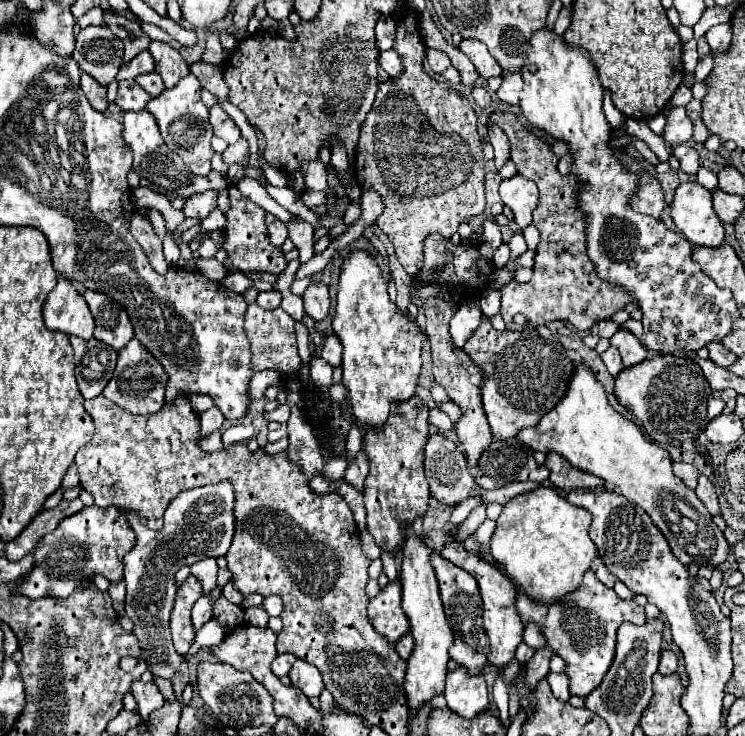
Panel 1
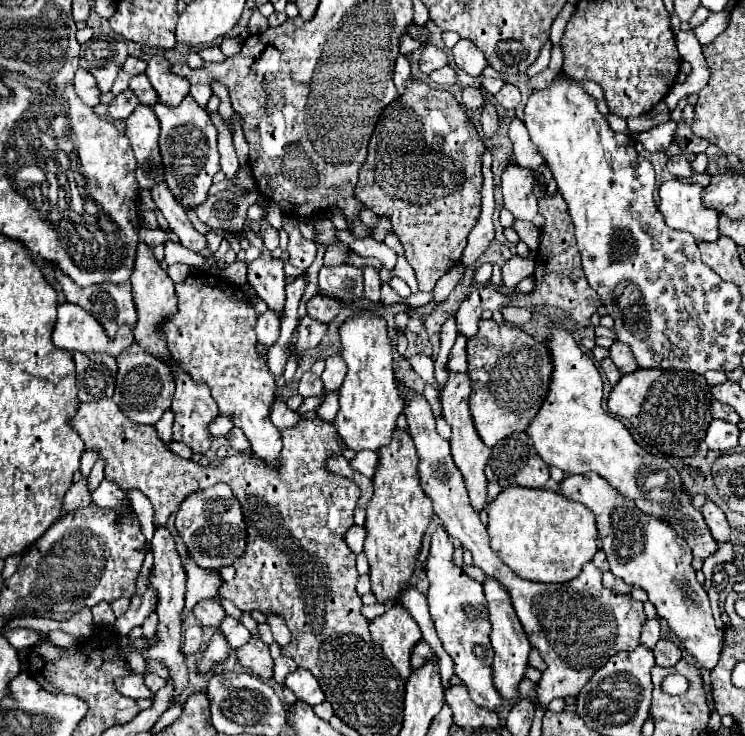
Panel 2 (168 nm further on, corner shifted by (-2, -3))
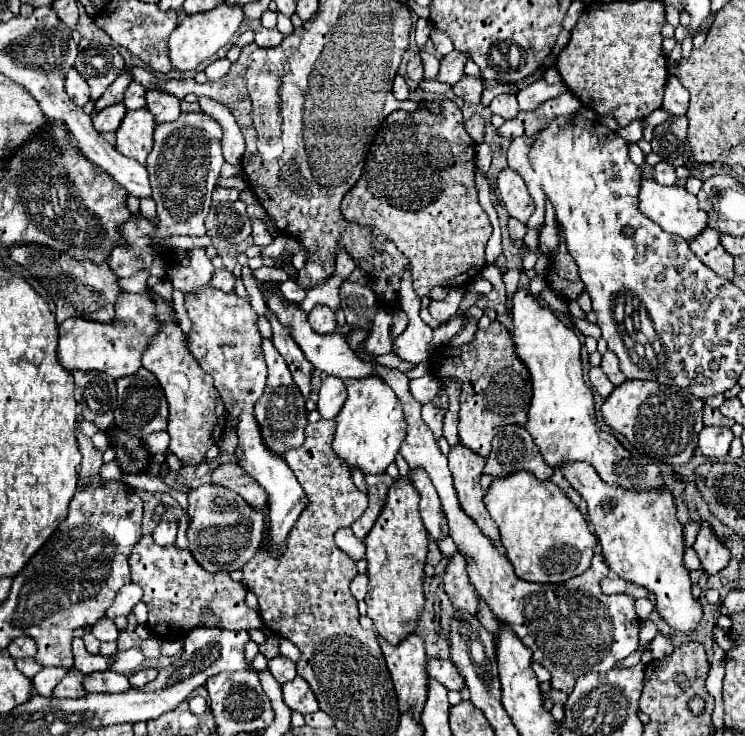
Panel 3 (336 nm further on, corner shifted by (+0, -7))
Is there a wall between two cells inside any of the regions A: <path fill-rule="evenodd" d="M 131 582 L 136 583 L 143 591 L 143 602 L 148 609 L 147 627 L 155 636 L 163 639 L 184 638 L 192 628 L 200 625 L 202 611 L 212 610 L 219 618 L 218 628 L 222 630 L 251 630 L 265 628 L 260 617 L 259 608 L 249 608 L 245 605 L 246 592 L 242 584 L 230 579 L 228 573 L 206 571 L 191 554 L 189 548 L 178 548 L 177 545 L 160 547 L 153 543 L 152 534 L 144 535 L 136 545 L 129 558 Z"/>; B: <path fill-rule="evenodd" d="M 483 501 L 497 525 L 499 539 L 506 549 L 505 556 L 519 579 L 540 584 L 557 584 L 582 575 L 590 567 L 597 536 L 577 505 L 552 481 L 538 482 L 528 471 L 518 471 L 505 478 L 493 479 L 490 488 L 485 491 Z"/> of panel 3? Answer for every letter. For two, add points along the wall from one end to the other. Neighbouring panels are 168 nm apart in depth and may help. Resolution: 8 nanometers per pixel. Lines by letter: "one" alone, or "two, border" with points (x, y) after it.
A: one
B: one

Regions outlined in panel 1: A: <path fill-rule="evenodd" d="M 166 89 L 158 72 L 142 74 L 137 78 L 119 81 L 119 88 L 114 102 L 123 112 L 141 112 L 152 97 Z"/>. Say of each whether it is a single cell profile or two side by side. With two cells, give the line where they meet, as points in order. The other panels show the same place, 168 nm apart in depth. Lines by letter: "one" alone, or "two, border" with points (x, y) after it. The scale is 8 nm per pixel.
A: two, border (133, 78), (145, 91), (153, 96)

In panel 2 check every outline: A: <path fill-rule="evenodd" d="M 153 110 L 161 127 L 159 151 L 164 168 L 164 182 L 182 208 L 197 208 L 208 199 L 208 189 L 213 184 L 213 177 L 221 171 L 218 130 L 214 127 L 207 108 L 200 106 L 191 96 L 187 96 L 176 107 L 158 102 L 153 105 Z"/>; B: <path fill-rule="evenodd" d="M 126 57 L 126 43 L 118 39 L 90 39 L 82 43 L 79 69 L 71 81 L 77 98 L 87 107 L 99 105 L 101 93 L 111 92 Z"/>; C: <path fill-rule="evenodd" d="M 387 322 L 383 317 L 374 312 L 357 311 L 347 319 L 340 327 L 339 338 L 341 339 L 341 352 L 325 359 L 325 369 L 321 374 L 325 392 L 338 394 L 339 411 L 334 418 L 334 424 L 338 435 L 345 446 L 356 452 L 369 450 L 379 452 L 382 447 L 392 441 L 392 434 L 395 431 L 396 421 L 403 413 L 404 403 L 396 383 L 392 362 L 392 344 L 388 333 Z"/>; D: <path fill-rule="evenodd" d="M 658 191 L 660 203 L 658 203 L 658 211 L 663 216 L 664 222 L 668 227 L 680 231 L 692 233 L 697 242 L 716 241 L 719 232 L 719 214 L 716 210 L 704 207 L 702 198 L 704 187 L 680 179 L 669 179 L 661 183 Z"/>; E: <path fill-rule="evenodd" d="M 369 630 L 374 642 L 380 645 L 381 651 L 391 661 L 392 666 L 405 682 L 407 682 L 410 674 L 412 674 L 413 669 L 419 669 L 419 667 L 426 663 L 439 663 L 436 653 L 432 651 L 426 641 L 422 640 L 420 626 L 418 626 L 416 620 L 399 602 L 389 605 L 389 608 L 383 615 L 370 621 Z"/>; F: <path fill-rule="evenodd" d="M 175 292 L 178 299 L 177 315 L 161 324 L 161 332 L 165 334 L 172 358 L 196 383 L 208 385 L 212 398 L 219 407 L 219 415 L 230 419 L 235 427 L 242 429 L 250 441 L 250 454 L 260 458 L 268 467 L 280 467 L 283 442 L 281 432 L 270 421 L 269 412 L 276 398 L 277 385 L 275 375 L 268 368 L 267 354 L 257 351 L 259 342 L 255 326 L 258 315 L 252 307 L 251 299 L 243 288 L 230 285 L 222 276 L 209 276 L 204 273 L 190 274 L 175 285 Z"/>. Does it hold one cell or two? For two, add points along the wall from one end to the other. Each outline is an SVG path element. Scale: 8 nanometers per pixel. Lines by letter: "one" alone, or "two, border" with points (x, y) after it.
A: one
B: two, border (79, 68), (87, 70), (95, 78), (97, 88), (101, 92)
C: two, border (340, 353), (345, 363), (346, 371), (342, 384), (336, 392)
D: one
E: two, border (421, 639), (411, 650), (410, 663), (413, 668)
F: one

